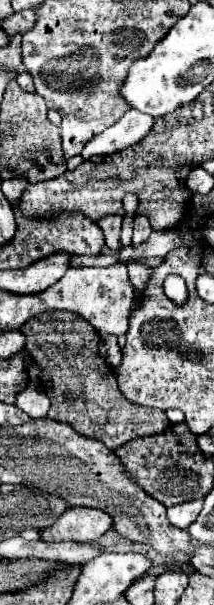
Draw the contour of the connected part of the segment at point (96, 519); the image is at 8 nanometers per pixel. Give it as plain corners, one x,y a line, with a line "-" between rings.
68,507
54,525
40,529
44,541
76,541
90,543
112,527
110,515
90,507

